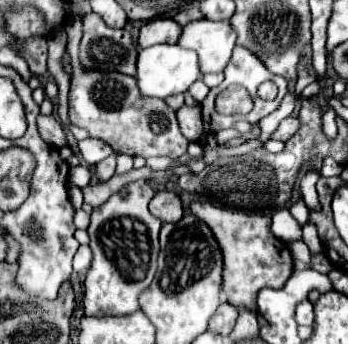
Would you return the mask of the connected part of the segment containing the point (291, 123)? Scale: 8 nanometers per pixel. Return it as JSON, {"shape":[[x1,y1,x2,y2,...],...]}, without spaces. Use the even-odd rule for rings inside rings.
{"shape":[[291,115,291,117,287,117,287,119,283,119,283,121,281,121,279,129,273,133,273,139,287,141,287,139,291,139,299,129,301,129,301,119]]}

